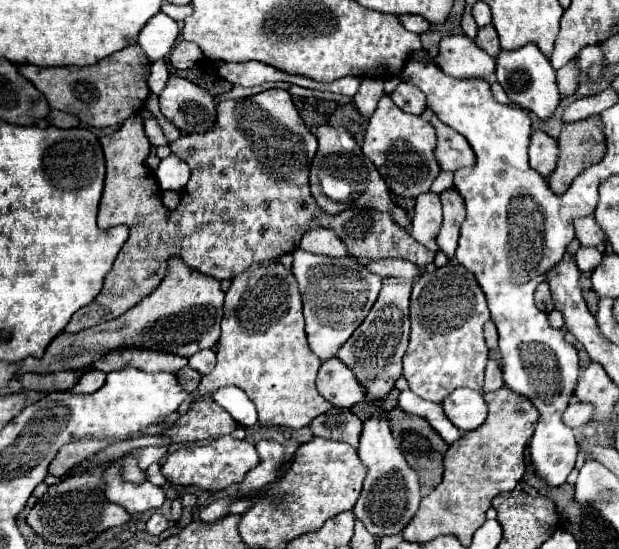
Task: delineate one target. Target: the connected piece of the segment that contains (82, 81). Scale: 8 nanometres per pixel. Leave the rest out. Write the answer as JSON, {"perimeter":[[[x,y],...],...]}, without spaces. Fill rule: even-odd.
{"perimeter":[[[132,44],[120,52],[114,52],[112,56],[100,60],[92,66],[62,66],[62,68],[38,68],[32,64],[18,66],[18,72],[30,80],[38,90],[46,96],[50,108],[74,114],[80,118],[80,122],[88,126],[116,126],[122,124],[126,118],[138,114],[146,98],[150,94],[148,90],[148,74],[150,74],[150,62],[144,58],[138,44]]]}

